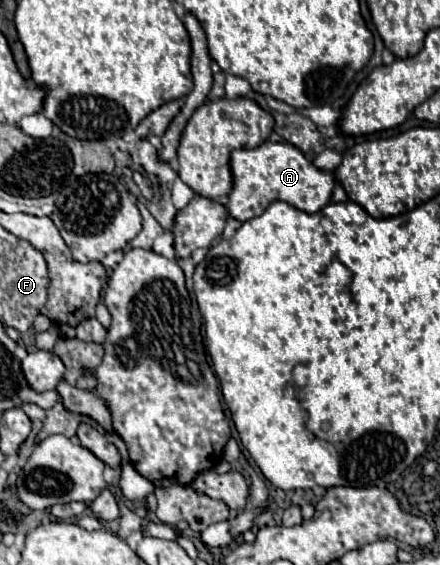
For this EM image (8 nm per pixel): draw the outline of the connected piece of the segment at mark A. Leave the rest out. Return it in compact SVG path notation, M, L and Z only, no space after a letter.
M265 142L251 150L235 150L231 154L231 170L233 190L225 208L231 218L239 218L241 222L263 214L273 202L287 202L309 214L319 212L329 204L335 186L333 172L319 170L297 146L289 142Z

